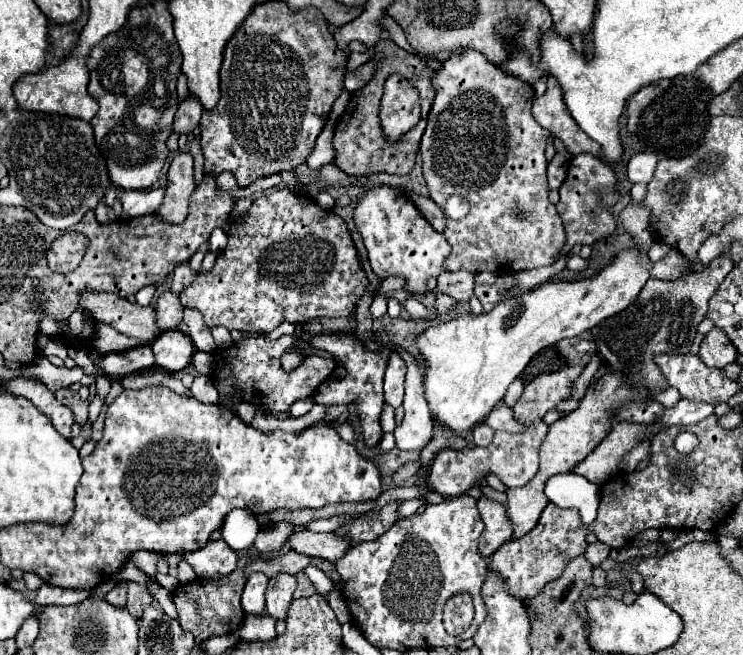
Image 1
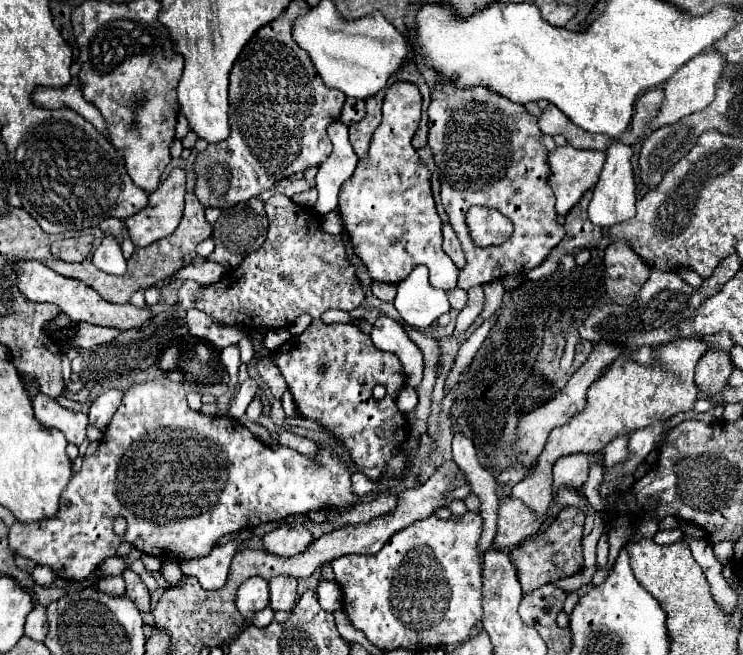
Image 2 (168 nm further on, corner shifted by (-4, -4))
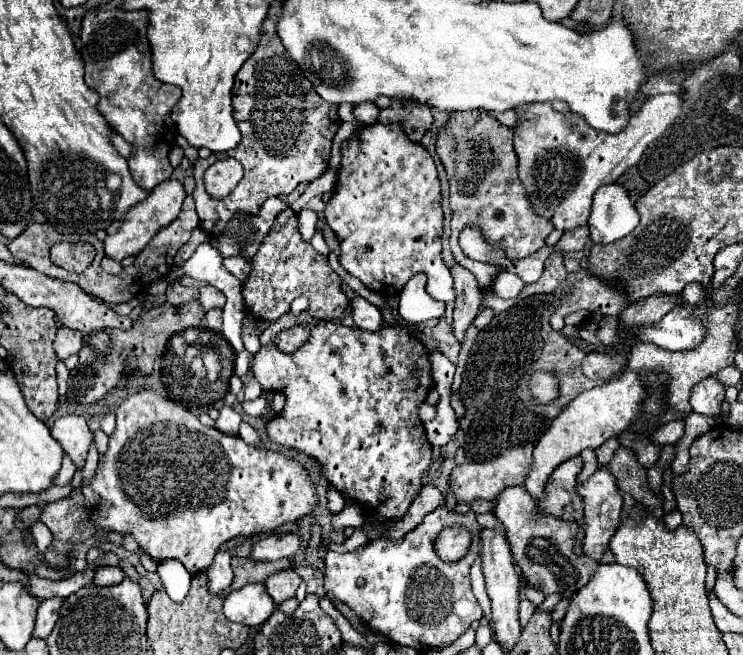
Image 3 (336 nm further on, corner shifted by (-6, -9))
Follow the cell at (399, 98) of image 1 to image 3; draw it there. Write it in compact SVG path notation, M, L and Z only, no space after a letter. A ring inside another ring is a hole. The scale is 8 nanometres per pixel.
M402 123L368 125L342 147L338 189L328 201L324 217L330 229L340 239L342 267L354 277L358 277L368 289L384 297L390 297L400 293L400 289L412 275L426 273L430 297L444 303L452 303L456 299L450 269L442 261L442 247L440 247L442 209L440 209L440 183L436 165L422 145L412 143L406 137Z

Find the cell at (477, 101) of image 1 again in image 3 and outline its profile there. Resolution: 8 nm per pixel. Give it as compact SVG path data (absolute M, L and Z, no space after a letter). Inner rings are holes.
M472 109L454 113L446 125L438 131L438 141L444 137L452 137L456 141L454 147L454 165L448 171L450 183L450 209L452 209L452 235L450 247L456 263L466 267L478 281L478 287L484 289L494 281L494 277L502 271L498 265L472 261L464 255L458 245L458 235L466 225L478 225L484 231L484 237L490 241L502 243L506 249L506 257L514 263L524 257L530 257L538 249L546 245L546 237L552 233L554 225L550 219L540 217L528 199L524 183L518 179L518 157L514 151L514 135L512 129L498 123L490 111Z

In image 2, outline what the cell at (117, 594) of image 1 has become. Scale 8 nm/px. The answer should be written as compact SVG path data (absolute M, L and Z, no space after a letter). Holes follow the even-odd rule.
M106 576L106 578L98 578L96 586L110 594L110 596L122 596L126 592L126 586L124 586L124 578L122 576Z

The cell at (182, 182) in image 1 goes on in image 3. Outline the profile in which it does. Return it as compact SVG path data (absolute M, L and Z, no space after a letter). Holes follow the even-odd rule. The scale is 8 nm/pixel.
M168 179L164 183L160 183L150 195L146 201L142 201L140 205L132 207L126 217L122 221L116 221L112 223L112 227L108 227L108 237L104 241L104 251L108 257L114 257L116 261L122 261L124 257L134 257L138 255L150 241L152 237L162 229L162 227L168 227L180 213L180 207L182 207L182 201L184 201L184 187L180 181L176 179Z

